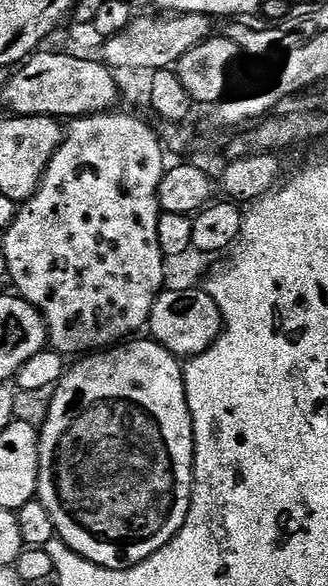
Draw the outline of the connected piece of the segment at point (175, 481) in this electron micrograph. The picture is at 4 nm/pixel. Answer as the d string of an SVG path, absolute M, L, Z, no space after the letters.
M134 338L96 353L86 354L78 358L77 363L68 368L56 387L52 388L53 400L49 412L39 430L39 481L37 482L36 498L51 513L51 521L55 521L57 538L73 550L100 567L107 569L127 569L139 565L151 553L155 553L163 545L175 537L175 533L183 525L189 512L189 502L193 496L193 422L187 405L185 392L185 373L183 363L176 355L172 355L163 345L154 343L152 338Z

